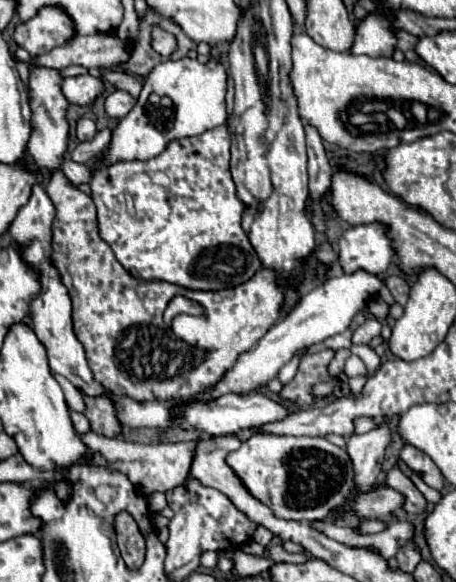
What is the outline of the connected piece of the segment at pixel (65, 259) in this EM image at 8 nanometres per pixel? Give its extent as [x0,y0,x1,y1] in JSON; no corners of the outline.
[46,168,284,400]

